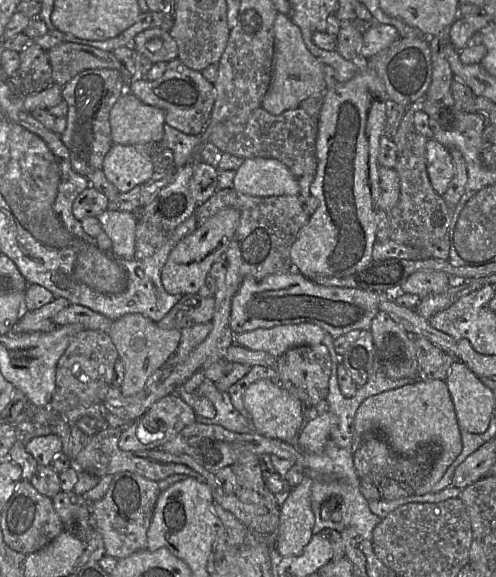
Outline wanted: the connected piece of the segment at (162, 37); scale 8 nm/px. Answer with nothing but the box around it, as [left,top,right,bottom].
[133,27,178,63]

